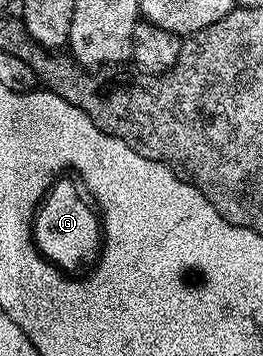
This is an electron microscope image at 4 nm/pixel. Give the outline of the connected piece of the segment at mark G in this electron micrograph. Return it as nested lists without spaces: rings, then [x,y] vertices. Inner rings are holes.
[[[59,177],[39,205],[32,225],[32,242],[38,252],[59,271],[67,274],[79,273],[80,268],[93,265],[101,249],[99,217],[81,195],[81,189],[71,177]]]

